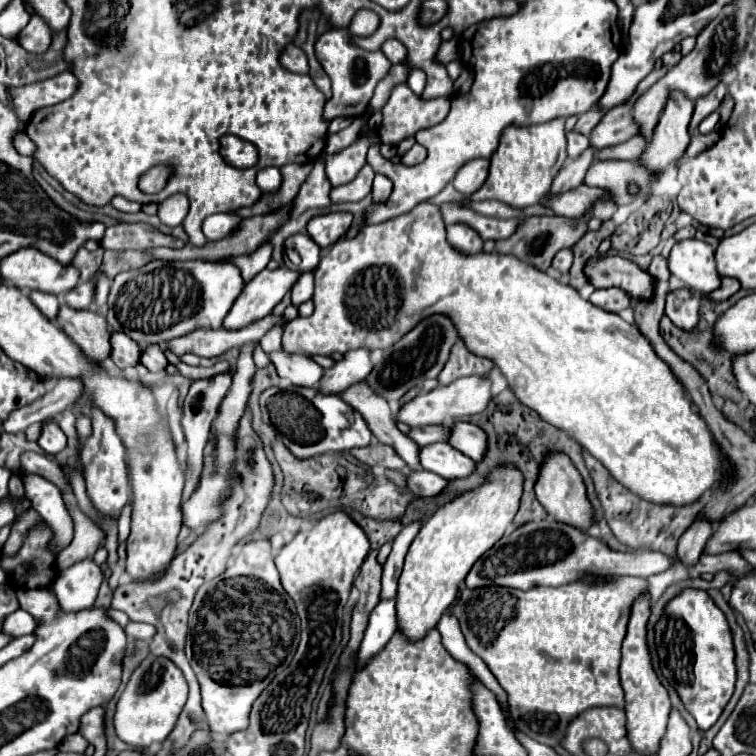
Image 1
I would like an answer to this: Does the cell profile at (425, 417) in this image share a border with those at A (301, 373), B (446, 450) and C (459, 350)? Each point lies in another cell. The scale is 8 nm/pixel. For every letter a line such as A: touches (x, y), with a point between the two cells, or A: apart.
A: apart
B: apart
C: touches (464, 376)

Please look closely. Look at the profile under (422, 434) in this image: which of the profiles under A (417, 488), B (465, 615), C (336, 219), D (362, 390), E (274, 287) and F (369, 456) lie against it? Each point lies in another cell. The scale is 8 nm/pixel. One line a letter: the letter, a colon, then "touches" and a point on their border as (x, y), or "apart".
A: apart
B: apart
C: apart
D: touches (412, 440)
E: apart
F: apart

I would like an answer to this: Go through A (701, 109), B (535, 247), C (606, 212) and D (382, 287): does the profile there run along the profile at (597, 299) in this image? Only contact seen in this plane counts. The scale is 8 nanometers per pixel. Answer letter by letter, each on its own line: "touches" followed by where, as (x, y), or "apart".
A: apart
B: apart
C: apart
D: touches (601, 308)

